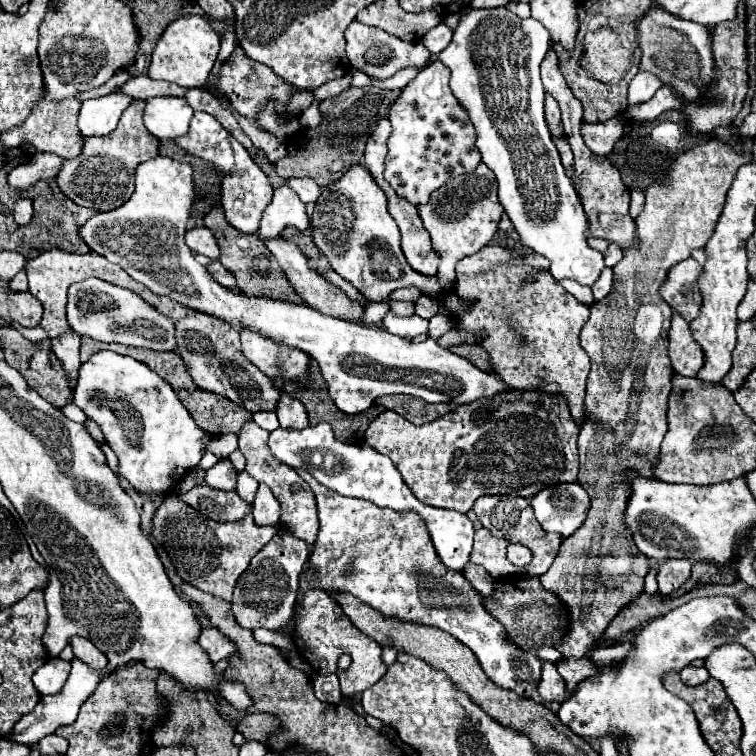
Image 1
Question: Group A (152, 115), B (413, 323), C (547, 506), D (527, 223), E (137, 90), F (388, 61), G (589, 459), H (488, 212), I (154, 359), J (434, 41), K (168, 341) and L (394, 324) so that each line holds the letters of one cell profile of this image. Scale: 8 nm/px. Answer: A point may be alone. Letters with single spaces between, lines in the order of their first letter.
A
B L
C
D
E
F
G
H
I
J
K

